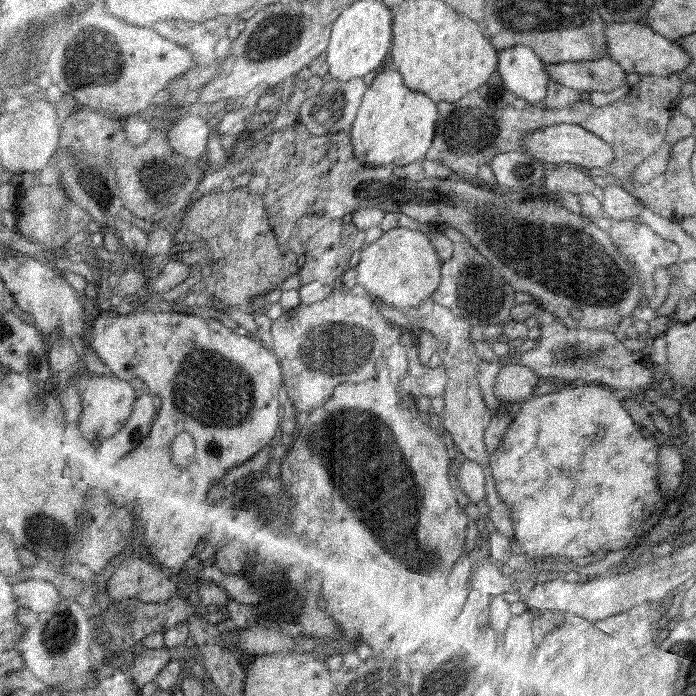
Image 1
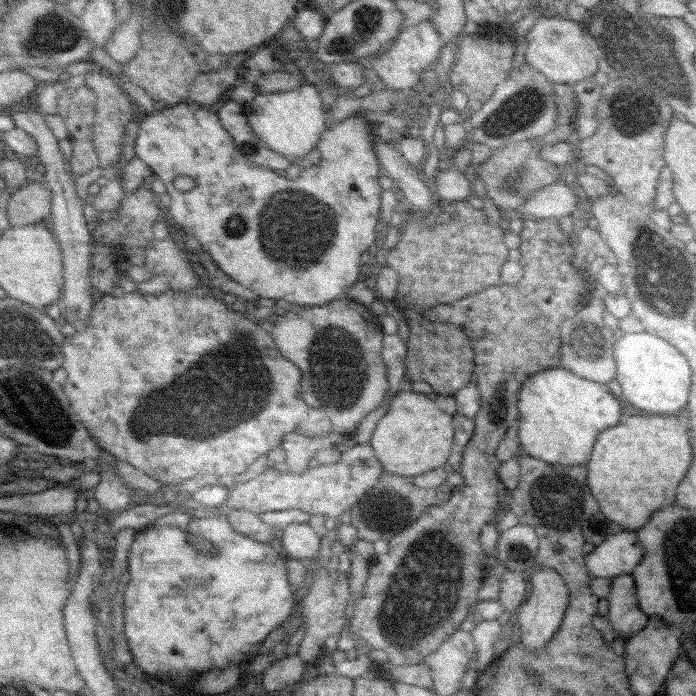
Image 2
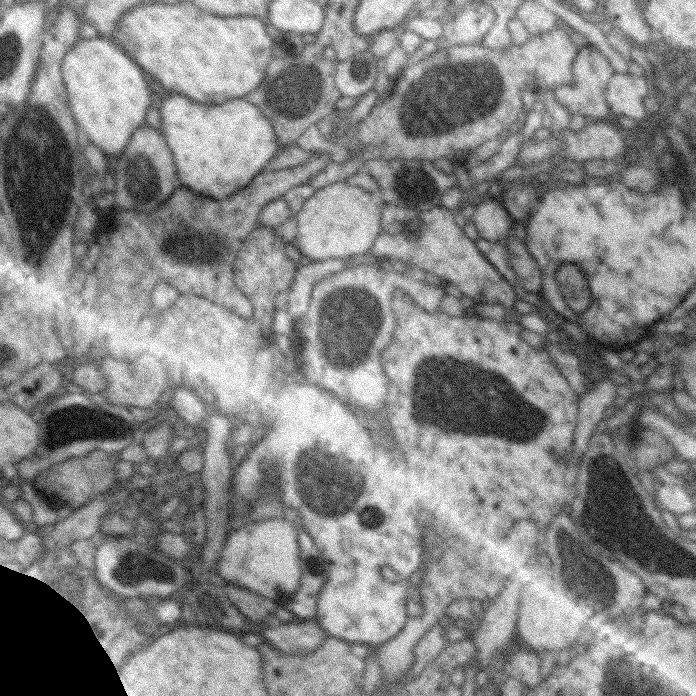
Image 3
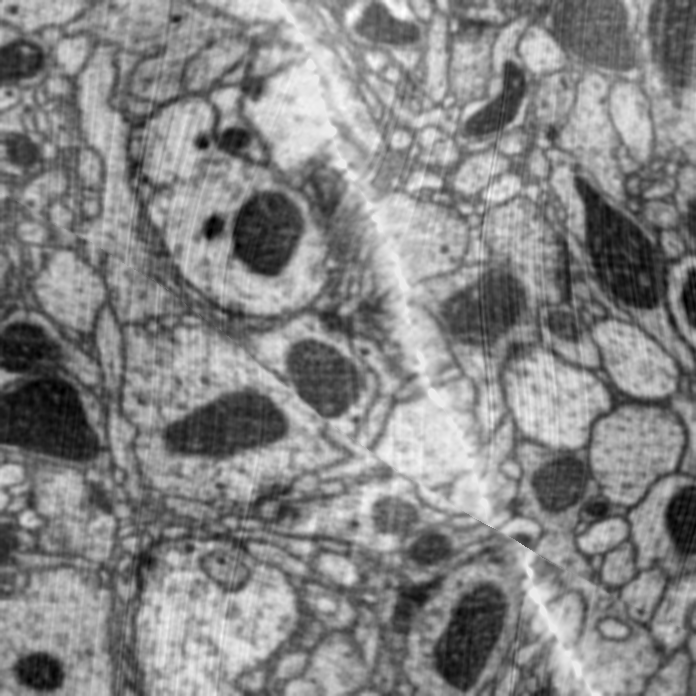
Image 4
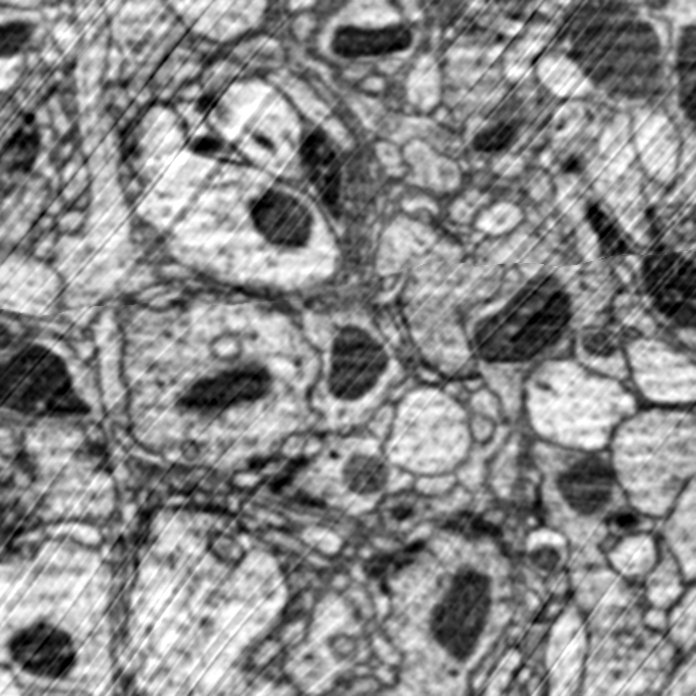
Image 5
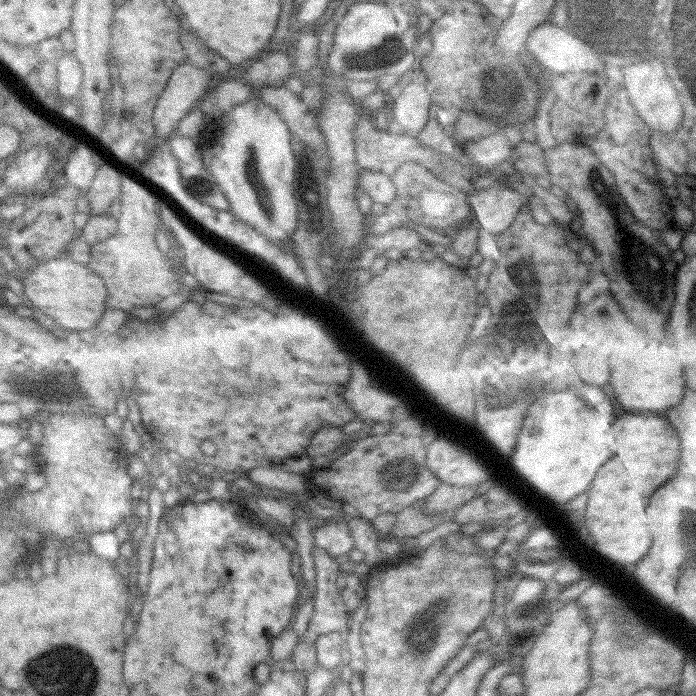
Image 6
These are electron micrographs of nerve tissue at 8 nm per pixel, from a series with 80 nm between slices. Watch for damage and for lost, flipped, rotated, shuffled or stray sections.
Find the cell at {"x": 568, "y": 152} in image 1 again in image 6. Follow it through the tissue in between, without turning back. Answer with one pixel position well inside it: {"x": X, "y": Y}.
{"x": 558, "y": 675}

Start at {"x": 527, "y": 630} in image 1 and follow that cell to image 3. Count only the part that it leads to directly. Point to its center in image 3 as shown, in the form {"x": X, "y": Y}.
{"x": 687, "y": 446}

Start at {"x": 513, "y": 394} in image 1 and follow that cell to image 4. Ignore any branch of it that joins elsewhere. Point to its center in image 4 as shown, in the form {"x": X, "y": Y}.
{"x": 337, "y": 568}

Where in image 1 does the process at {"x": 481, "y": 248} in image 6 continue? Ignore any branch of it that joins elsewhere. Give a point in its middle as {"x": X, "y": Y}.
{"x": 190, "y": 135}

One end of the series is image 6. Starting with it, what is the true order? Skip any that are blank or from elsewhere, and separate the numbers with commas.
6, 5, 4, 3, 2, 1

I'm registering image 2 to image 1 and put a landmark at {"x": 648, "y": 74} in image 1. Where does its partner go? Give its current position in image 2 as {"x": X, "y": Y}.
{"x": 624, "y": 673}

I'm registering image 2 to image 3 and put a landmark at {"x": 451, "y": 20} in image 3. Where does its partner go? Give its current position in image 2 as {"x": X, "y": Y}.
{"x": 473, "y": 653}

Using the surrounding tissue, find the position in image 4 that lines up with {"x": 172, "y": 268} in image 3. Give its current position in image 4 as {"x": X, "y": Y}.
{"x": 488, "y": 277}

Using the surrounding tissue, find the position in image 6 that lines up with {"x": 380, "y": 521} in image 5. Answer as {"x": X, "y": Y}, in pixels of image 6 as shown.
{"x": 390, "y": 524}

